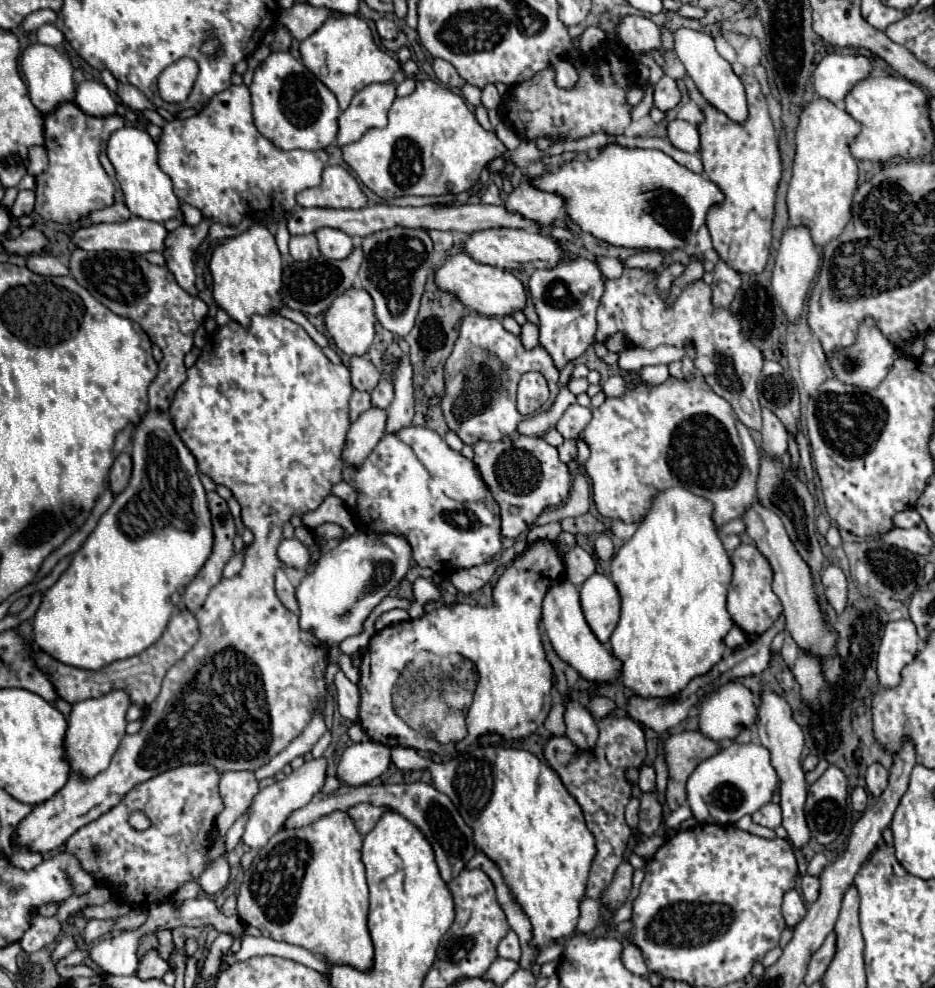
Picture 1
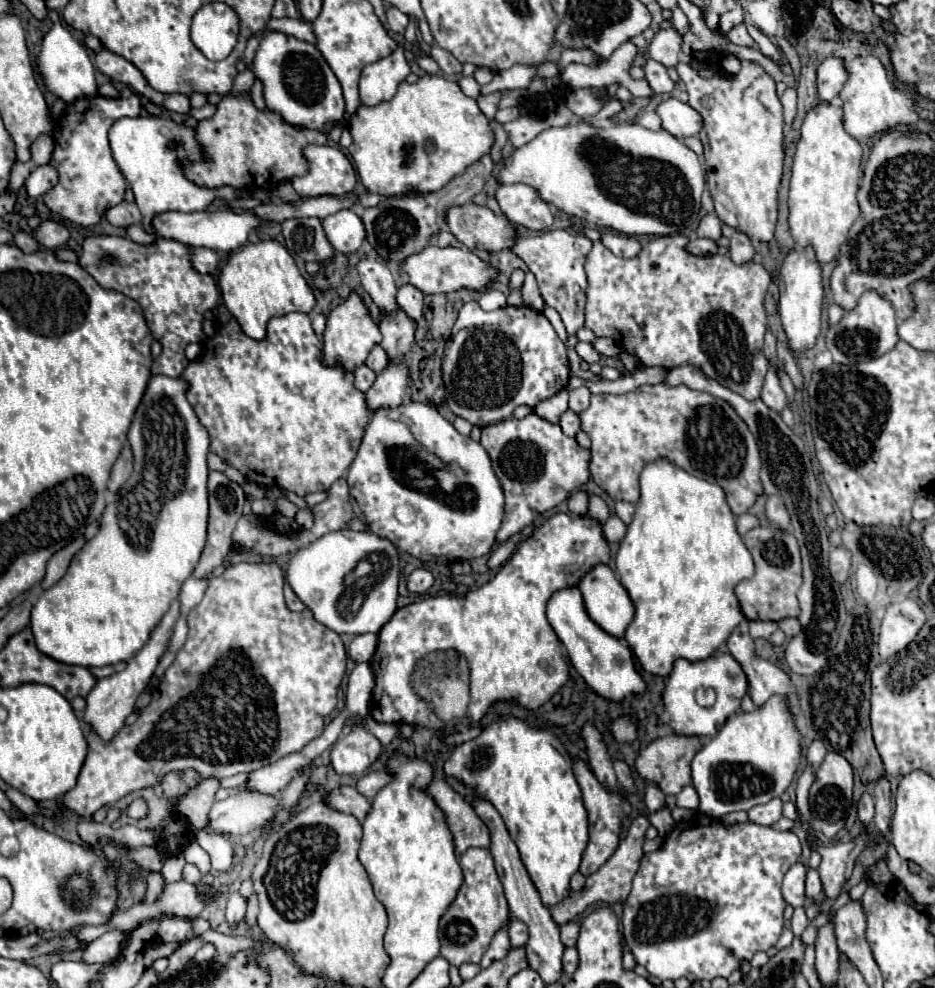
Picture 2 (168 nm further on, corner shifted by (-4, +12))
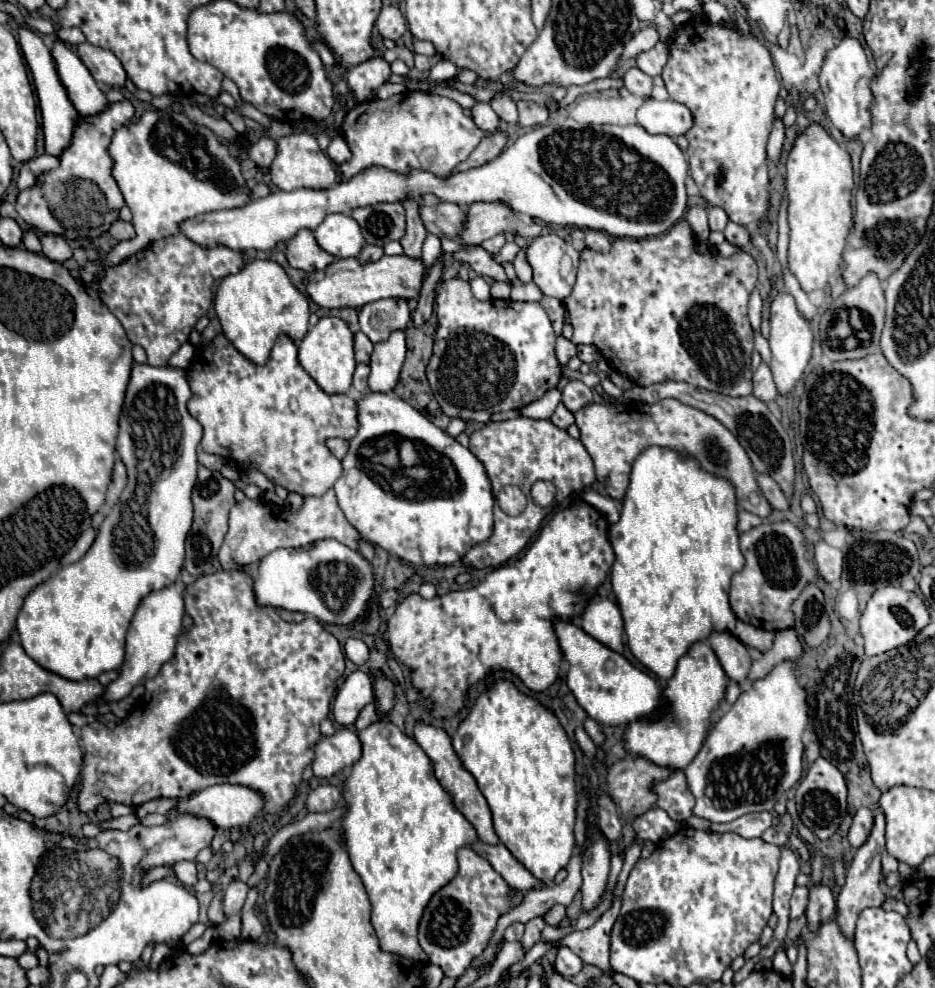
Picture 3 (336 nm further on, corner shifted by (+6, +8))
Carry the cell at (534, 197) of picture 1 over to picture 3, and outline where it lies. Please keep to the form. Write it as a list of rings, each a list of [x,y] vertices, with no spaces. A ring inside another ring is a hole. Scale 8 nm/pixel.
[[[499,200],[497,202],[475,202],[467,210],[467,226],[461,232],[461,242],[467,246],[479,246],[483,240],[495,234],[503,234],[503,232],[515,232],[521,238],[537,238],[541,234],[541,226],[535,222],[523,222],[507,204],[501,204]]]

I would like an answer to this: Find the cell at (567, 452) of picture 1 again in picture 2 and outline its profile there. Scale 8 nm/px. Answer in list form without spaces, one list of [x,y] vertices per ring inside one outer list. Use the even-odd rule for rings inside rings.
[[[567,410],[567,412],[563,412],[563,416],[561,416],[561,420],[559,420],[559,426],[563,428],[563,432],[567,434],[567,436],[575,436],[577,432],[579,432],[579,416],[575,414],[575,412],[571,412],[571,410]]]

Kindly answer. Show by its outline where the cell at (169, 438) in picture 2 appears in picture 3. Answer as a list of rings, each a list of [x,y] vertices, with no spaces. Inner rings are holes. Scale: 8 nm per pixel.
[[[133,364],[131,370],[131,380],[127,386],[127,394],[125,394],[125,404],[123,404],[123,414],[121,414],[121,422],[119,422],[119,436],[117,436],[117,452],[127,468],[127,488],[123,490],[119,502],[111,508],[111,512],[105,516],[103,524],[97,530],[97,538],[93,542],[93,546],[87,550],[87,554],[83,556],[83,560],[63,566],[55,576],[51,576],[49,580],[45,580],[43,584],[39,584],[23,602],[23,608],[17,616],[17,630],[19,630],[19,638],[21,638],[21,646],[25,650],[25,654],[29,658],[33,658],[37,664],[41,664],[45,670],[51,670],[67,680],[85,680],[85,678],[97,678],[103,670],[117,670],[123,664],[123,656],[125,656],[125,634],[127,628],[131,624],[131,618],[139,606],[139,602],[155,590],[167,588],[171,584],[175,584],[179,580],[183,562],[185,562],[185,538],[189,534],[189,528],[193,524],[193,502],[191,502],[191,490],[193,484],[197,480],[197,446],[201,442],[203,436],[203,428],[201,424],[191,418],[191,414],[187,412],[187,400],[191,398],[191,390],[189,384],[185,380],[185,372],[179,368],[155,368],[149,364]]]

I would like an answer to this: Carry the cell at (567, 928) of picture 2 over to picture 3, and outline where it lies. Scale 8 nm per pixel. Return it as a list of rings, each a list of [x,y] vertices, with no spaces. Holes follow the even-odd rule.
[[[553,906],[547,914],[545,914],[545,922],[549,924],[549,926],[553,926],[553,928],[559,928],[561,926],[561,922],[563,922],[563,918],[565,918],[565,906]]]

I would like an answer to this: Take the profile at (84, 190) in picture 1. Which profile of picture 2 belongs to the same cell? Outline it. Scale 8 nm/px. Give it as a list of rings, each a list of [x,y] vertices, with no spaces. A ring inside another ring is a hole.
[[[131,94],[131,98],[83,98],[67,106],[55,132],[55,150],[51,158],[51,164],[55,164],[59,172],[59,184],[43,196],[53,212],[81,226],[95,226],[111,206],[123,202],[127,184],[113,160],[107,132],[115,120],[139,114],[141,100],[137,94]]]

